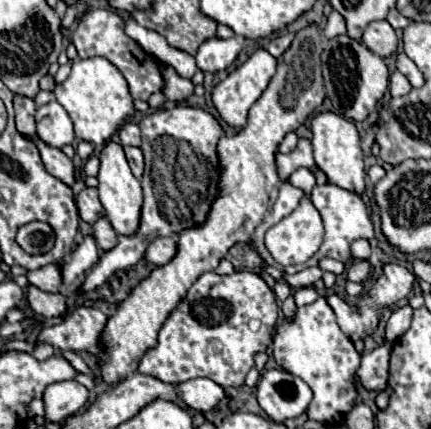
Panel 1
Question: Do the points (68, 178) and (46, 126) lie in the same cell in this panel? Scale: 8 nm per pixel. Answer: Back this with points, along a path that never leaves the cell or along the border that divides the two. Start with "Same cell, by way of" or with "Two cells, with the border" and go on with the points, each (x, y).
Two cells, with the border (36, 137), (40, 137), (41, 141), (44, 141), (47, 145), (50, 145), (51, 147), (62, 149)

